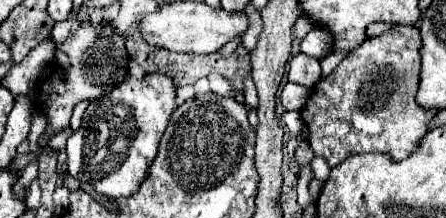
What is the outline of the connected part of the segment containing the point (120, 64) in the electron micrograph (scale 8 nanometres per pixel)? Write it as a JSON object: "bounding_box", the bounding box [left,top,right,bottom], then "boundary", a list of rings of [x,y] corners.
{"bounding_box":[38,21,128,145],"boundary":[[[82,21],[78,29],[58,45],[58,51],[64,51],[68,55],[68,67],[60,67],[58,63],[52,63],[52,73],[46,81],[40,83],[40,105],[46,115],[46,129],[38,139],[38,145],[46,145],[56,133],[70,127],[72,109],[80,101],[94,101],[102,95],[108,95],[114,87],[118,87],[124,79],[128,79],[128,51],[126,51],[126,39],[114,31],[114,27],[106,21],[94,25],[90,21]]]}

